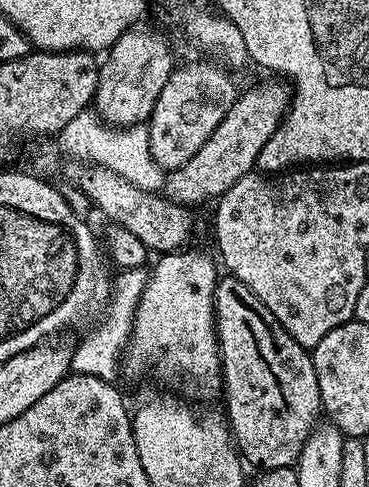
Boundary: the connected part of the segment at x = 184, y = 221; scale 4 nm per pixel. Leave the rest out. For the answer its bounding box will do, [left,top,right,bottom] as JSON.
[78,166,192,253]

